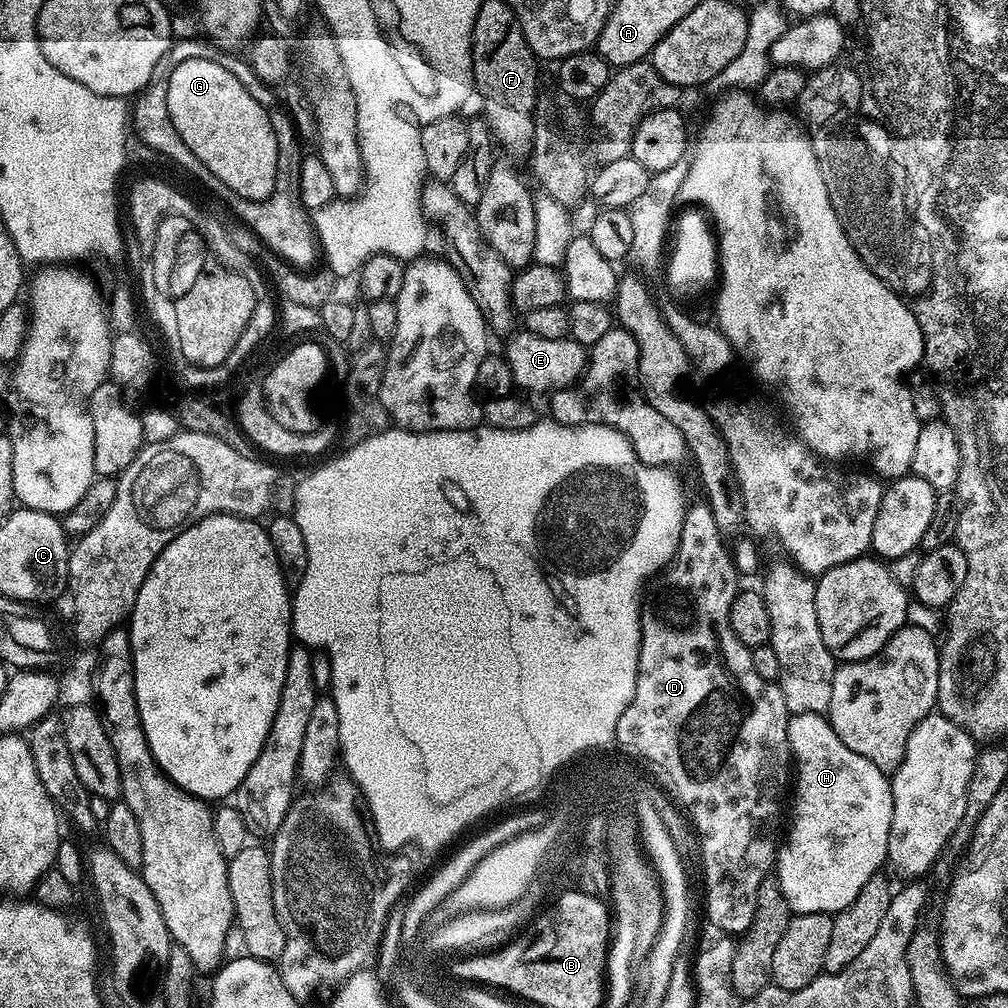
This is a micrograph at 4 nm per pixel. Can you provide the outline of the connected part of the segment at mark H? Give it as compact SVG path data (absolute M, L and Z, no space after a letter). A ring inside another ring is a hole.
M798 712L789 715L788 747L791 759L794 761L796 797L792 800L792 829L789 830L788 837L785 840L783 837L782 843L779 845L774 865L774 877L793 913L827 912L835 914L846 906L850 906L850 902L854 902L854 898L858 898L858 890L862 890L862 886L866 886L866 882L870 882L870 878L874 878L885 867L888 859L888 843L890 842L891 815L894 814L892 786L889 777L882 770L878 770L878 766L874 766L874 762L866 762L866 758L862 758L862 754L854 754L854 750L850 750L846 746L846 742L842 742L842 738L838 738L838 734L834 734L827 715L818 712Z

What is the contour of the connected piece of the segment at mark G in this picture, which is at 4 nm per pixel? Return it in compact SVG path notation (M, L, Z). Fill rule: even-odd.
M190 58L188 61L172 66L168 73L166 103L169 107L170 119L174 122L177 133L182 136L182 143L186 143L190 150L206 164L211 174L220 178L242 198L255 201L267 199L275 190L278 161L278 142L275 141L269 109L254 101L246 86L218 62L207 61L206 58Z

